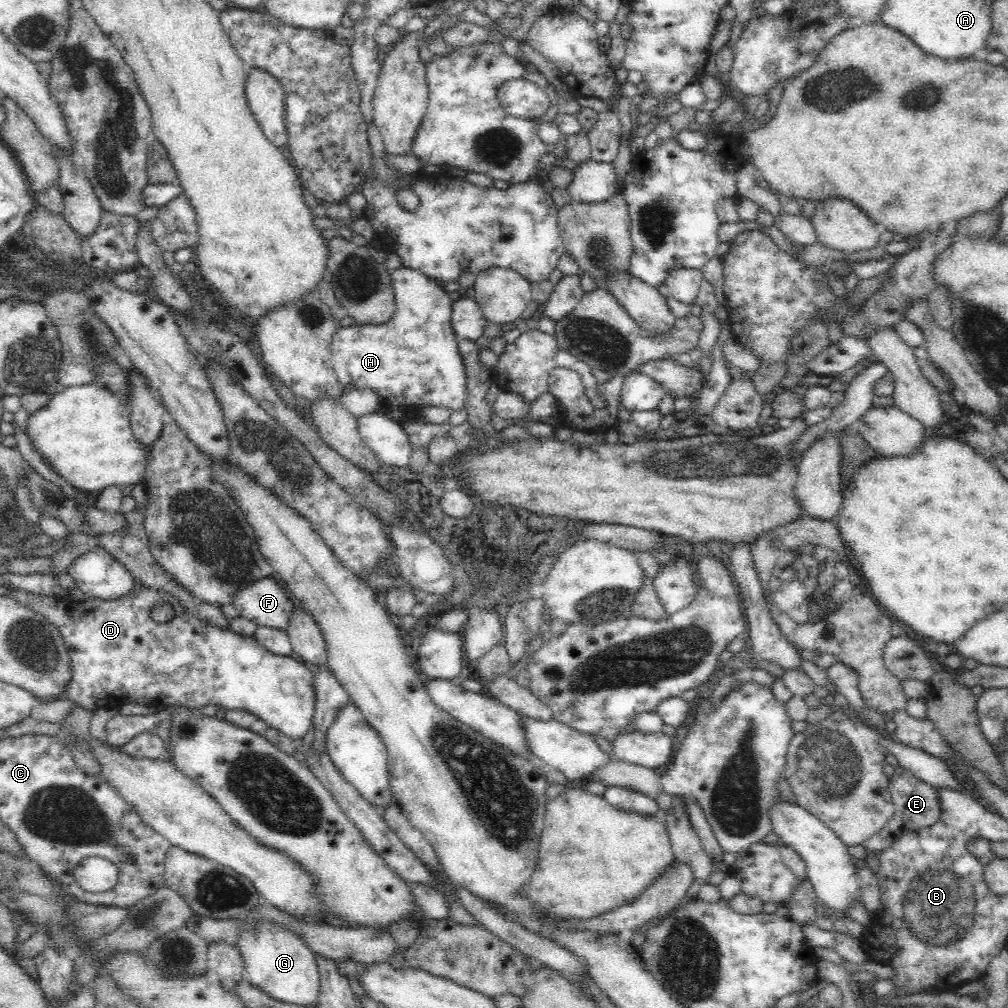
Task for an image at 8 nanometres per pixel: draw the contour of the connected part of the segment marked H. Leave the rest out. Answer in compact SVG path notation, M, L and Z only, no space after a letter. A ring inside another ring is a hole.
M400 267L391 271L395 294L395 314L378 327L368 327L354 323L351 326L338 327L331 343L331 364L337 379L343 385L352 385L356 389L372 389L380 405L415 407L438 406L453 412L466 410L468 394L466 365L460 355L458 338L452 327L452 300L436 279L428 278L422 272Z

